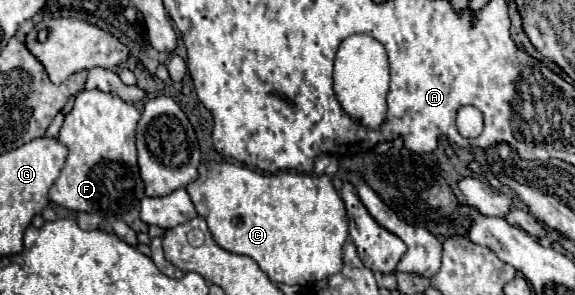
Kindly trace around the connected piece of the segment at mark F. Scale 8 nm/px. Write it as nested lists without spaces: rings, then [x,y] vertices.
[[[98,90],[80,92],[58,134],[58,140],[68,148],[68,158],[48,198],[68,210],[82,210],[102,218],[120,218],[132,208],[138,208],[140,200],[146,196],[134,136],[138,120],[140,110],[118,96]]]

